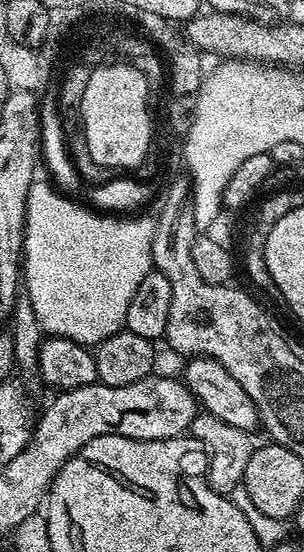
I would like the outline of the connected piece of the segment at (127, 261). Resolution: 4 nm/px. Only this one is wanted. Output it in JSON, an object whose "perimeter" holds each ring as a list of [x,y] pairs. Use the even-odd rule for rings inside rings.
{"perimeter":[[[33,180],[28,191],[22,284],[29,292],[34,314],[45,333],[63,330],[67,340],[95,346],[124,328],[126,306],[130,306],[138,282],[153,271],[152,239],[156,222],[151,215],[101,214],[96,210],[89,211],[88,220],[76,216],[75,202],[67,200],[65,193],[44,180]],[[87,232],[88,265],[84,272],[88,275],[88,288],[76,288],[76,256],[84,252]]]}

